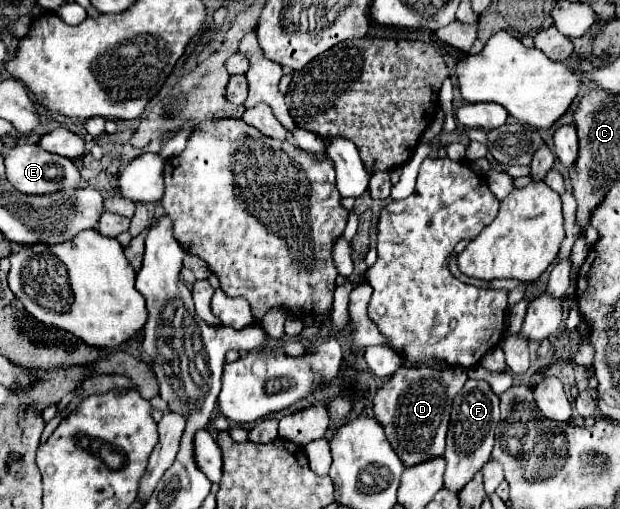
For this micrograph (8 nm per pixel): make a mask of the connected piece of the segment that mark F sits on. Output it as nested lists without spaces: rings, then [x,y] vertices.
[[[467,379],[463,389],[457,393],[457,399],[453,399],[451,409],[451,423],[447,433],[447,449],[445,449],[445,487],[449,491],[461,491],[465,483],[471,481],[471,477],[485,465],[485,461],[491,455],[493,449],[493,437],[495,427],[499,425],[499,397],[493,393],[491,385],[483,379]]]

